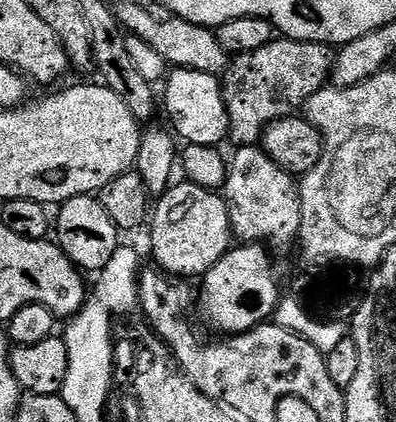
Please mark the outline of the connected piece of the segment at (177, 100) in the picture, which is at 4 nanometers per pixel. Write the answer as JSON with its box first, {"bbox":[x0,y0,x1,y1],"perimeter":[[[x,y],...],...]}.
{"bbox":[163,67,229,147],"perimeter":[[[178,67],[168,72],[163,83],[164,87],[163,111],[164,114],[165,111],[169,114],[170,125],[168,126],[175,132],[178,140],[185,139],[186,144],[194,143],[208,147],[215,147],[226,142],[229,123],[227,109],[224,105],[222,80],[218,76]]]}

